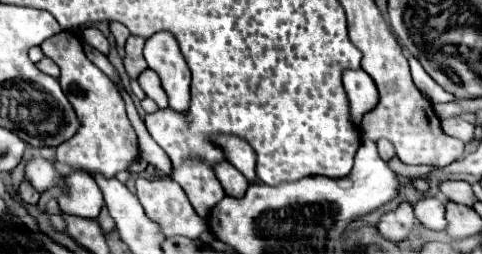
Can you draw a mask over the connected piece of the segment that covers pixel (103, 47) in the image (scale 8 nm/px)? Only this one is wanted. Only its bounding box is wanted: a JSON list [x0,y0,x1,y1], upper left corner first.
[81,27,109,55]

